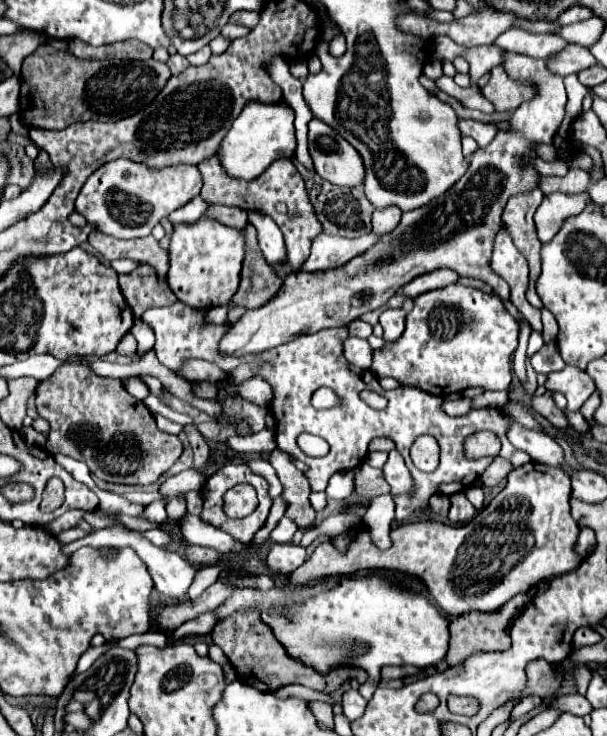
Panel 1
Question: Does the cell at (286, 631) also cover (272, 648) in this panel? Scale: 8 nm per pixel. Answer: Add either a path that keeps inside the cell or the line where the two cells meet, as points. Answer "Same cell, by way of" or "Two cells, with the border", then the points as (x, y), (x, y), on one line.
Two cells, with the border (263, 620), (274, 630), (274, 635), (278, 638), (278, 641), (282, 642), (282, 645), (286, 646), (289, 654), (300, 660), (304, 665), (309, 666)

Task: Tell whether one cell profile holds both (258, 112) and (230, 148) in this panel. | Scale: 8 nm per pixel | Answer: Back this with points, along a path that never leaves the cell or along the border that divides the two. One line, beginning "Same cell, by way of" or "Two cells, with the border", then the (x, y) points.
Same cell, by way of (260, 120)

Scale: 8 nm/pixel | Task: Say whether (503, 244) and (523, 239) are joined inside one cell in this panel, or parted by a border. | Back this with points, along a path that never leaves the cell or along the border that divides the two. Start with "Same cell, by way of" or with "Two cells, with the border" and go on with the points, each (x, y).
Two cells, with the border (503, 228), (510, 234), (514, 245), (526, 258), (529, 267), (529, 287), (526, 291), (526, 299), (530, 302), (530, 305), (541, 310)

